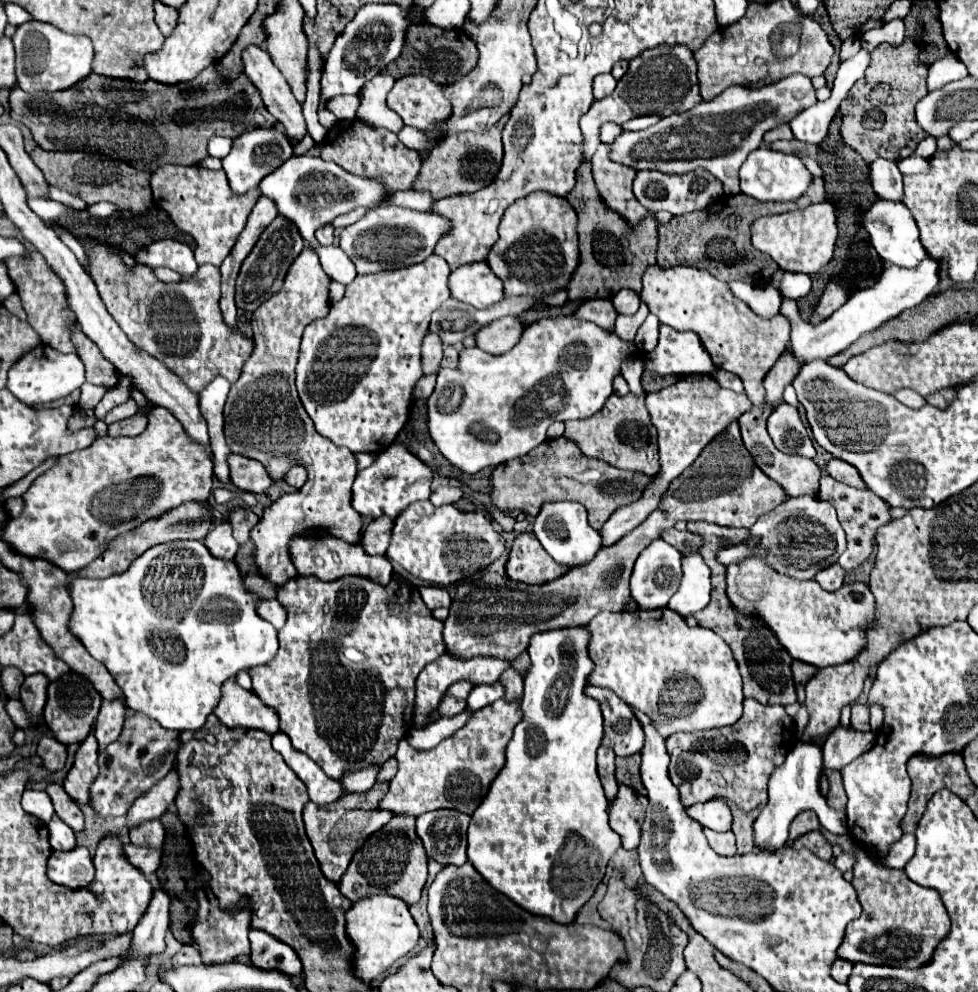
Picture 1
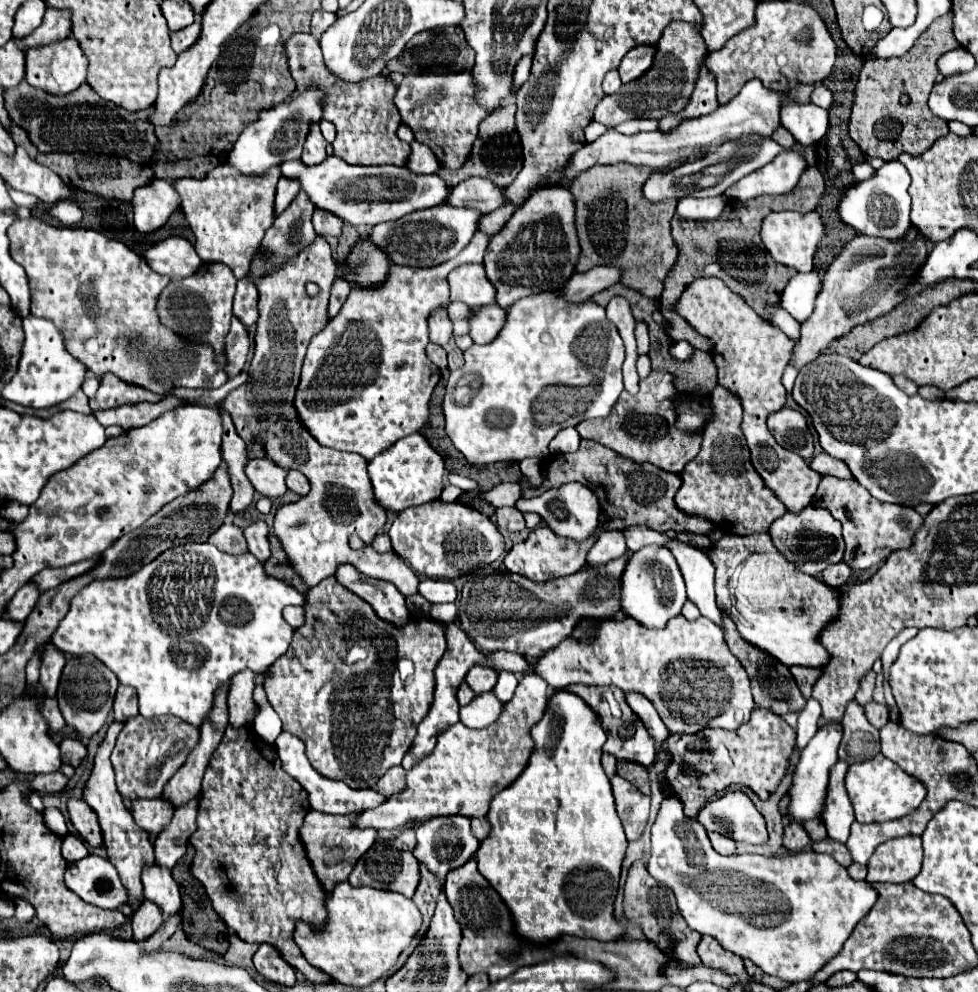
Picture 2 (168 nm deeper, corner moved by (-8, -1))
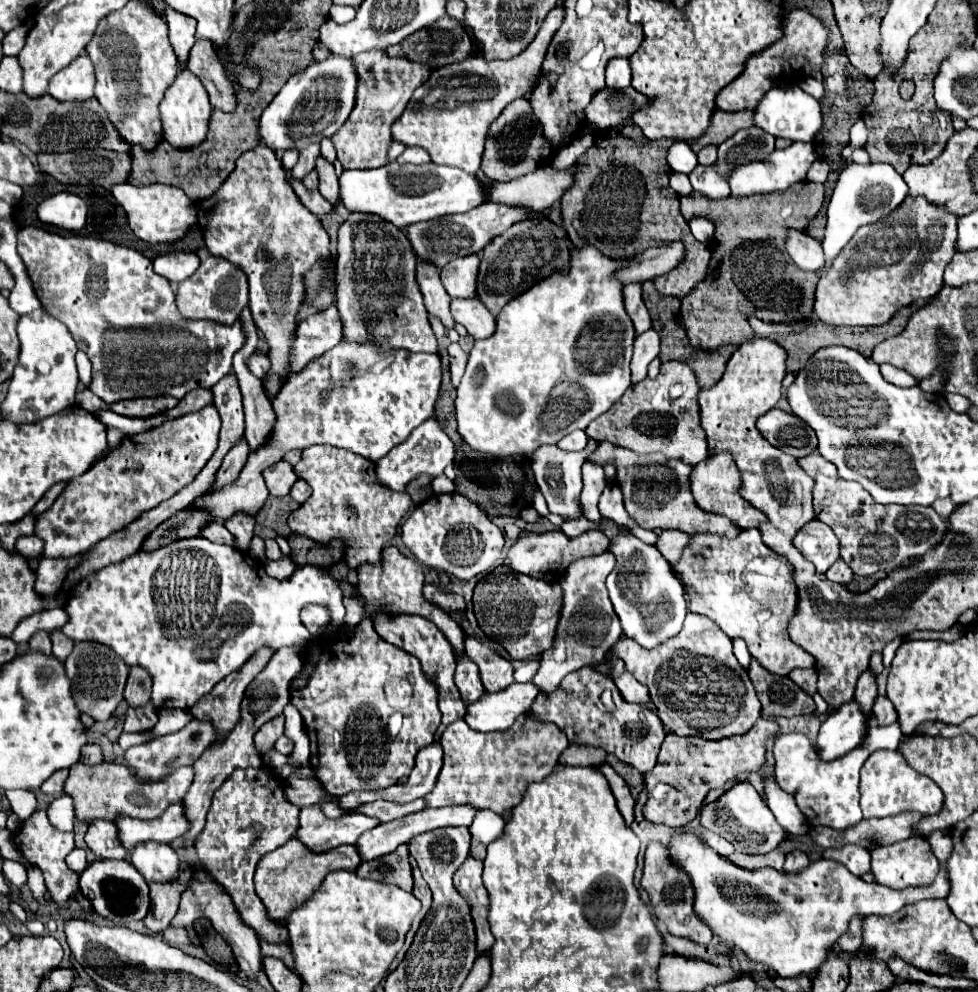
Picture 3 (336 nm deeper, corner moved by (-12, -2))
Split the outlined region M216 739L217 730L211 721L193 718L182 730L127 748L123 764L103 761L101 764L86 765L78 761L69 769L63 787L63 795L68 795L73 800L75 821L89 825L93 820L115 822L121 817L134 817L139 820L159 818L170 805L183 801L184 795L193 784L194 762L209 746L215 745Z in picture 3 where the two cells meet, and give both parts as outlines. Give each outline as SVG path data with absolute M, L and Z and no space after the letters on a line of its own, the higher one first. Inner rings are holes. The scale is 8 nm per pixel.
M193 718L182 730L161 736L145 744L132 746L125 751L125 763L132 768L137 777L157 779L167 776L179 767L194 765L197 758L206 751L209 746L215 745L217 730L211 721L203 721Z
M103 761L101 764L86 765L77 762L69 769L68 778L64 781L63 795L73 800L75 821L89 825L93 820L115 822L121 817L134 817L139 820L153 820L170 805L183 801L190 785L193 784L195 770L193 765L179 767L167 776L153 781L137 777L133 769L126 763Z

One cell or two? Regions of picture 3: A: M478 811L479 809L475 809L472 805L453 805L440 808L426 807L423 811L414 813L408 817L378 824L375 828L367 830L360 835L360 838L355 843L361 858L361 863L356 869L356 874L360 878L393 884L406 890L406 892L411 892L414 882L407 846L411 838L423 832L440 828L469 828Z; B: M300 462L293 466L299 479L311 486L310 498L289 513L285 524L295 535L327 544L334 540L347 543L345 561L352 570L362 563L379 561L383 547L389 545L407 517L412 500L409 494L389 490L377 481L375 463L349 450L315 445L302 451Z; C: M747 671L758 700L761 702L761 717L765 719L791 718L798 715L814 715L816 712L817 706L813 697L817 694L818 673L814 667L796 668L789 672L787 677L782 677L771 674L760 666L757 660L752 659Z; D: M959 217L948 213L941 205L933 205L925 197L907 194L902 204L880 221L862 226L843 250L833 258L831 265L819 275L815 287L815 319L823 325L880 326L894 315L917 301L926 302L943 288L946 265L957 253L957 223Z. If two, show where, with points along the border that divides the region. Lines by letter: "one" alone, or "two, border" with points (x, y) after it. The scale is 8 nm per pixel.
A: two, border (406, 845), (401, 843), (387, 854), (361, 862)
B: one
C: two, border (786, 677), (789, 677), (812, 697)
D: one

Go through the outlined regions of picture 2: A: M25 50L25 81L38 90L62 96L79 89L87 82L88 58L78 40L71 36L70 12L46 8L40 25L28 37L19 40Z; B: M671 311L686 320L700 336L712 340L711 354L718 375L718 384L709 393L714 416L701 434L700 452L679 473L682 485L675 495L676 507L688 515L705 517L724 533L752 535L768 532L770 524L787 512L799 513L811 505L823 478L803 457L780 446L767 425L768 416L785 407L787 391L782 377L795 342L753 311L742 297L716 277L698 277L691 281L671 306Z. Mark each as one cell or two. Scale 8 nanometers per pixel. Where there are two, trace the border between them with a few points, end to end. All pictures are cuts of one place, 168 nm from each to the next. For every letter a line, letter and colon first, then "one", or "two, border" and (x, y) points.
A: two, border (70, 36), (65, 36), (52, 43), (29, 47), (25, 50)
B: two, border (718, 384), (730, 388), (739, 397), (742, 406), (740, 427), (751, 464), (787, 511)

